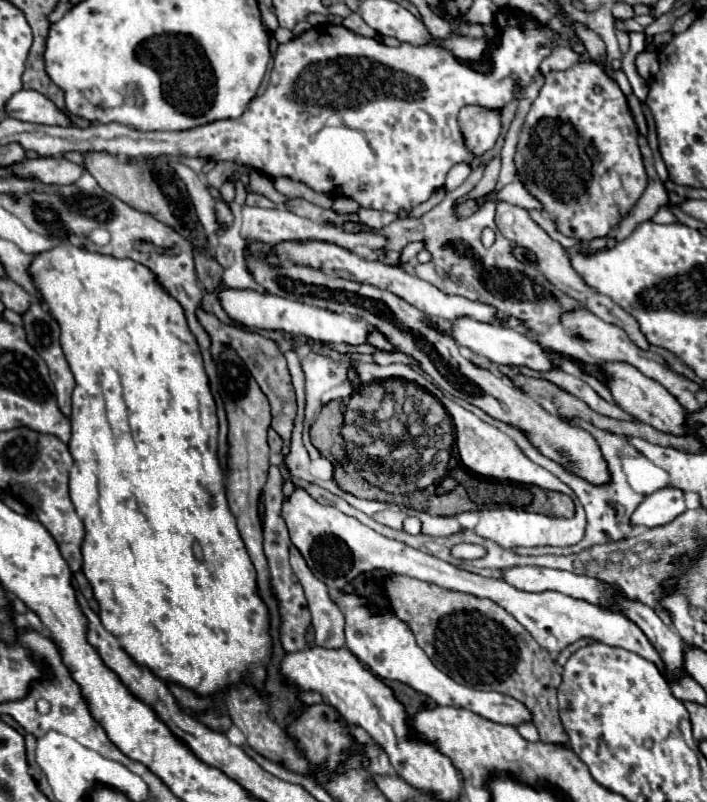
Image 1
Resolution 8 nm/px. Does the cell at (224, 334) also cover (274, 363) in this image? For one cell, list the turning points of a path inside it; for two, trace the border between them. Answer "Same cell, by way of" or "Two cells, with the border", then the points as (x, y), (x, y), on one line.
Same cell, by way of (231, 331), (246, 343), (271, 362)

